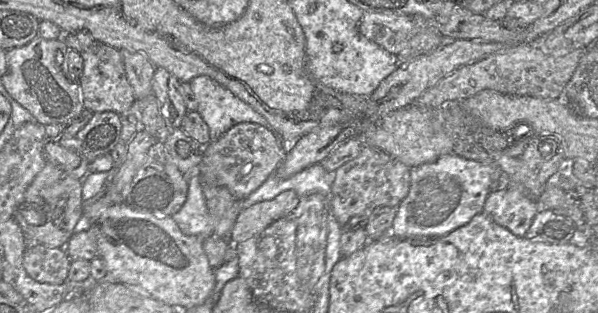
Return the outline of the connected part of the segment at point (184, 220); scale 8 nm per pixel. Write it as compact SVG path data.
M198 167L195 174L188 177L186 201L180 210L173 214L172 219L185 235L213 235L213 219L209 214L203 195Z

